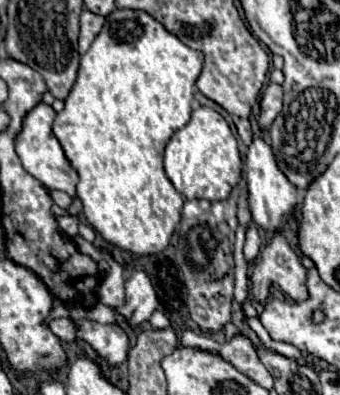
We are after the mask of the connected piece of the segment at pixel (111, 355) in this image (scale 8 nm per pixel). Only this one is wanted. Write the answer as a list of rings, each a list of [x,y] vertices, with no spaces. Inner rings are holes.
[[[79,321],[77,335],[85,339],[111,365],[119,365],[127,359],[129,337],[119,325],[99,325],[95,321]]]

